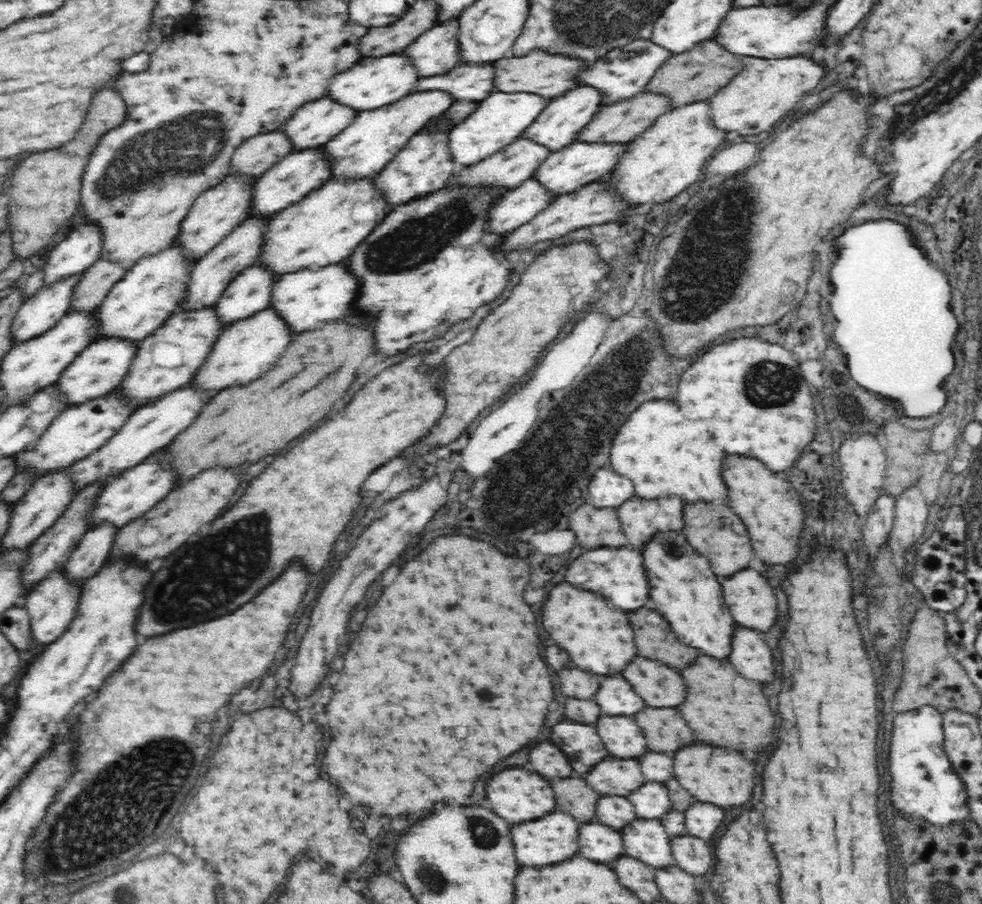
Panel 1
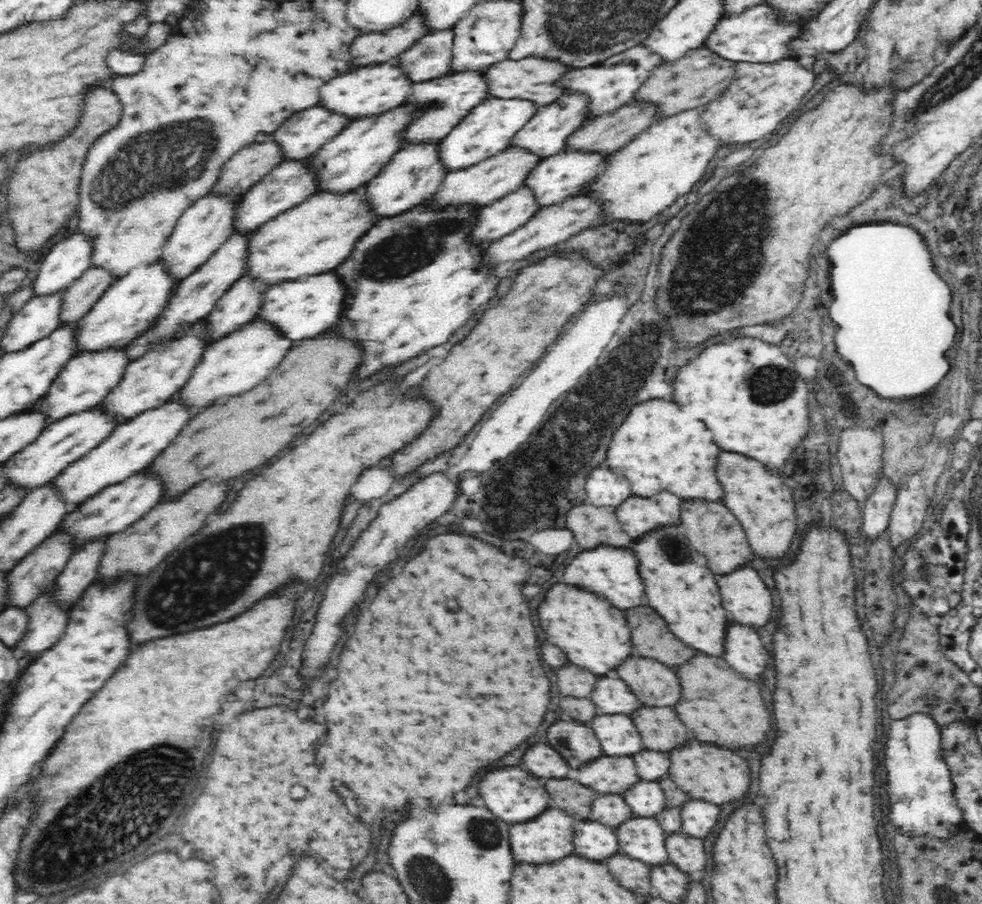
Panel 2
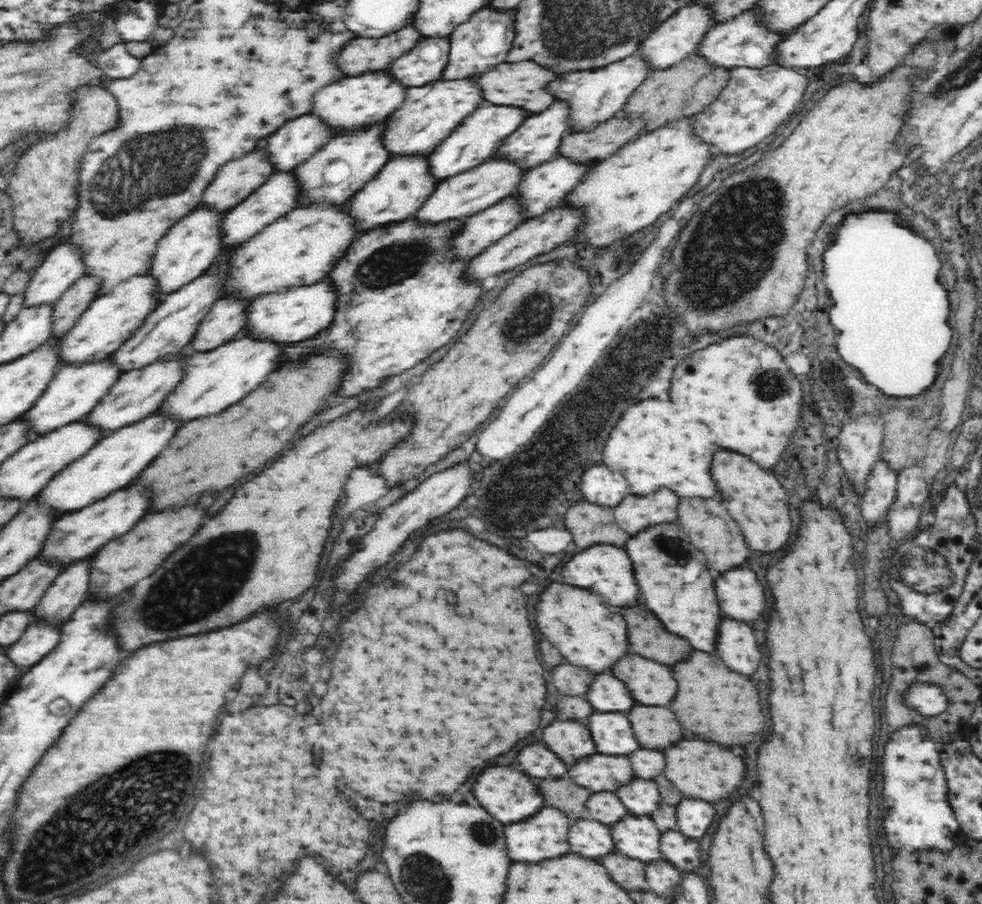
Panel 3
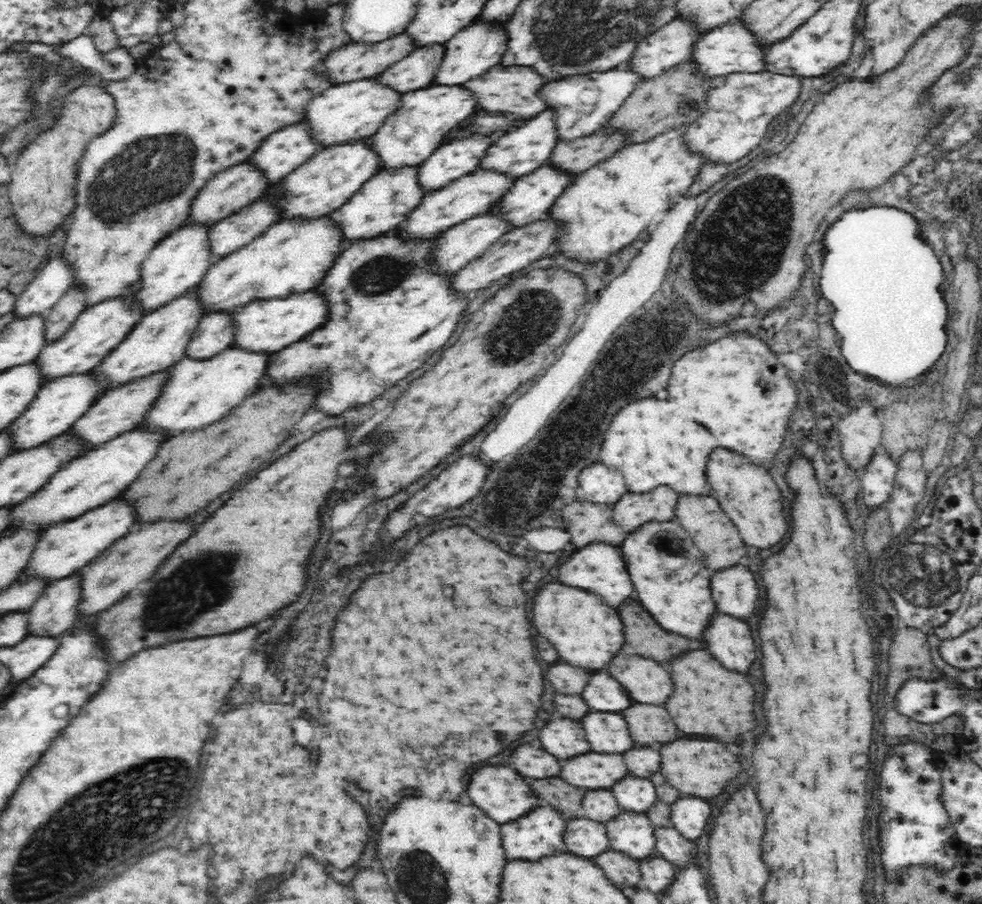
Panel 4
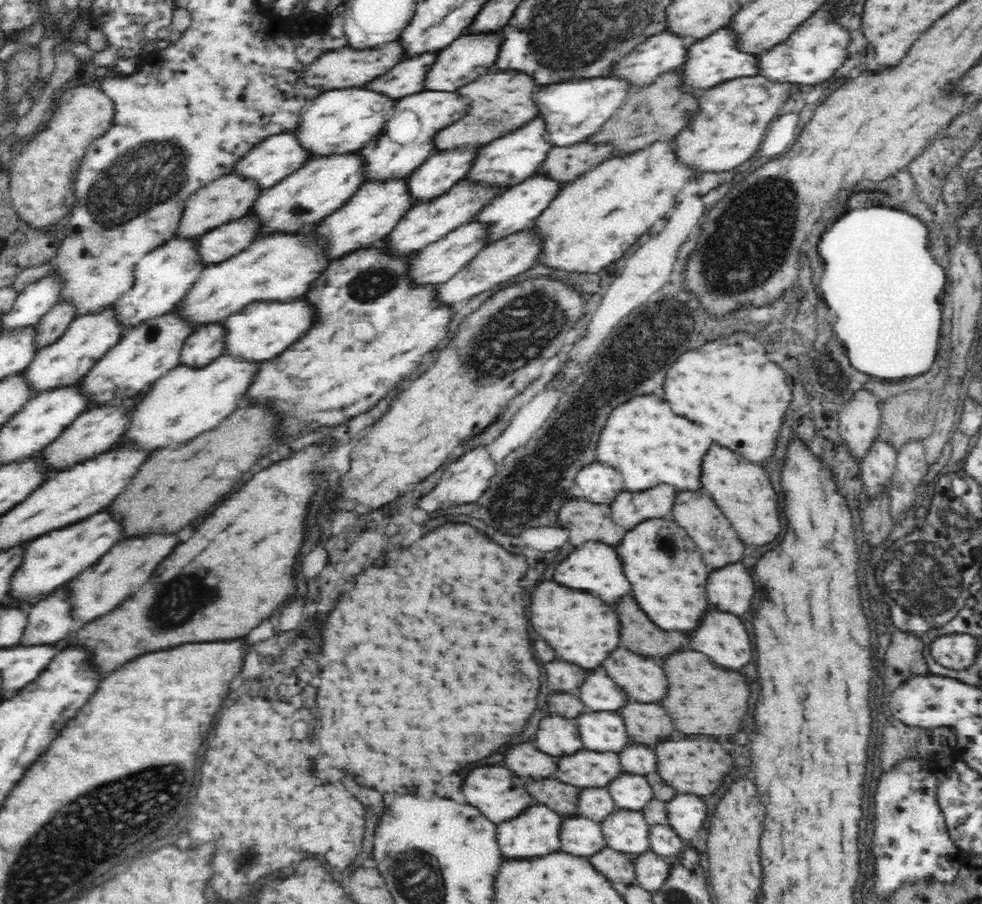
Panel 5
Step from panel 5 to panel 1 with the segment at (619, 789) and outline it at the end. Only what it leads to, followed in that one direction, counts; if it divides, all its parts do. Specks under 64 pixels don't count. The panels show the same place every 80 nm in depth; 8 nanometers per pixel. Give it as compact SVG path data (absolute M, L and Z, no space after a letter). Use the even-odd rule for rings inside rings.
M644 784L638 792L632 792L630 802L640 819L661 819L670 810L670 794L664 784Z

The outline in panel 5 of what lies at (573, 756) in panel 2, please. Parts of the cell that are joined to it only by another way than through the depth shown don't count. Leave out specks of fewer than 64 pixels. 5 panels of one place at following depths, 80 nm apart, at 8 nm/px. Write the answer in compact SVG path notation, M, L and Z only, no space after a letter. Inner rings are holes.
M544 718L536 742L542 752L552 756L572 756L584 750L578 726L566 718Z

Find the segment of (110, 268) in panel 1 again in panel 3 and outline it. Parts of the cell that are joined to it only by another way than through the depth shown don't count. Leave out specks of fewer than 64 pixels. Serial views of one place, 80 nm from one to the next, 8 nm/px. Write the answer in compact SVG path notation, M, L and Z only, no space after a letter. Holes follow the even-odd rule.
M85 274L59 296L54 302L54 335L64 336L75 325L75 322L100 294L102 284L104 279L101 276Z

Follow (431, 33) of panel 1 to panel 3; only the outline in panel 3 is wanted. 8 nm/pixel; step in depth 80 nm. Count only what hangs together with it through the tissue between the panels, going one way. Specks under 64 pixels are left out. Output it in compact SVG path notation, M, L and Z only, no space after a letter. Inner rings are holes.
M422 37L406 54L389 65L389 70L408 87L442 79L449 63L450 37Z

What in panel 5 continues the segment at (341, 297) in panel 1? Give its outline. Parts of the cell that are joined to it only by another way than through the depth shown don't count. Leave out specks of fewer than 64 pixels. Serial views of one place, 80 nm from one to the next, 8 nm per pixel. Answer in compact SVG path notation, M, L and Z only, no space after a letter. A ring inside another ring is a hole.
M296 298L292 301L253 302L224 320L226 344L223 352L253 361L268 360L284 352L298 338L302 338L314 326L316 320L318 320L318 308L306 298Z

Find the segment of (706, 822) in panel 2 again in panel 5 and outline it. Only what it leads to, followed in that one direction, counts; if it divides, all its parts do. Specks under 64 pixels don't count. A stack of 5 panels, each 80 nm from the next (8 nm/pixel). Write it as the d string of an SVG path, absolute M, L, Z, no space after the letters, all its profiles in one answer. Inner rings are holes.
M678 794L674 800L668 802L668 818L668 825L678 832L680 838L689 842L702 830L708 812L704 800L700 800L698 796Z

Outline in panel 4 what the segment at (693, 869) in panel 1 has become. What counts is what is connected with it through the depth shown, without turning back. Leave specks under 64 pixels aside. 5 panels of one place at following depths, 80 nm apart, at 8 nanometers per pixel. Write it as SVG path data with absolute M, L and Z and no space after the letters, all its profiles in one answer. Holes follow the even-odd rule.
M655 828L657 854L677 867L687 866L694 858L694 842L672 828Z

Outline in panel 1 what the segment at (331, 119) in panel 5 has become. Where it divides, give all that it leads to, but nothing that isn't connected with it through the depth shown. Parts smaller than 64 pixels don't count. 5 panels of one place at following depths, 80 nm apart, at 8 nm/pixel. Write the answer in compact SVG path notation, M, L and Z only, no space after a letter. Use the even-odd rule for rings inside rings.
M402 50L380 56L360 57L352 66L334 76L326 94L360 112L393 103L406 93L411 93L420 79L412 57Z

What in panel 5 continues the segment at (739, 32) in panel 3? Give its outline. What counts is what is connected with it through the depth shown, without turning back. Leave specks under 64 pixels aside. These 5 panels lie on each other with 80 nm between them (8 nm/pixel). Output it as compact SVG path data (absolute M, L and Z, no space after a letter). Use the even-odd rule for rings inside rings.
M722 27L690 46L688 58L681 68L685 73L685 86L692 92L702 92L718 83L739 76L754 76L760 73L759 55L746 51L738 44L738 34L734 29Z

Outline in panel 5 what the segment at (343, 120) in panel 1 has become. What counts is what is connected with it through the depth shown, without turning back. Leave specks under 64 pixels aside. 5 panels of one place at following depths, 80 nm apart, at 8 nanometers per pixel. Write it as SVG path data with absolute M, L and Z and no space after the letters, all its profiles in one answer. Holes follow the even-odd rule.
M296 129L266 137L235 165L233 172L256 179L264 190L302 168L311 158Z

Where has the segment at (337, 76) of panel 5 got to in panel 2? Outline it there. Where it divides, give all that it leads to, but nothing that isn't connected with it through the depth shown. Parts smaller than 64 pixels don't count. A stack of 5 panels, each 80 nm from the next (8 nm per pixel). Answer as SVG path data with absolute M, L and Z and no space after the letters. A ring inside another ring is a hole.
M420 6L399 25L385 31L370 31L354 39L350 53L354 57L352 65L371 65L380 61L390 61L413 45L419 38L430 33L424 11Z

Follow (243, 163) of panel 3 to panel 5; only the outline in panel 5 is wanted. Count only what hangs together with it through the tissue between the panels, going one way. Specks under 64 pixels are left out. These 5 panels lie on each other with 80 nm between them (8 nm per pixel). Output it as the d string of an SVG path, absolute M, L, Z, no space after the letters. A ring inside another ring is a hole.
M237 172L220 175L189 197L176 235L181 237L202 236L214 227L244 216L257 203L262 191L260 183L252 177Z

